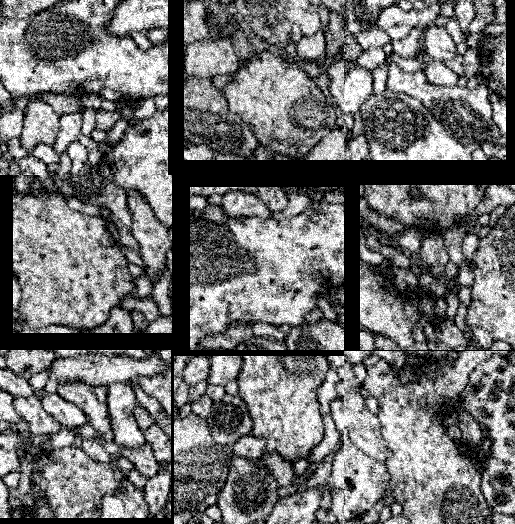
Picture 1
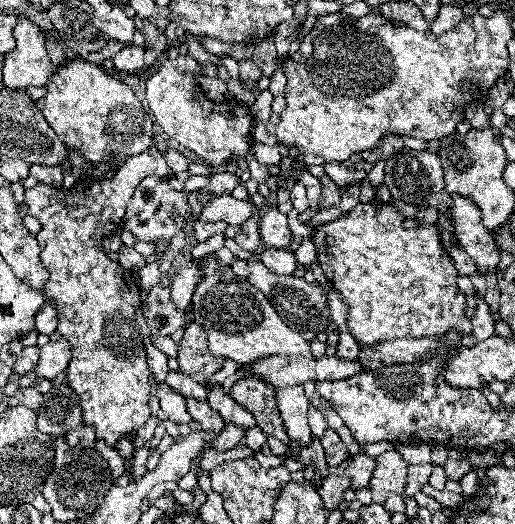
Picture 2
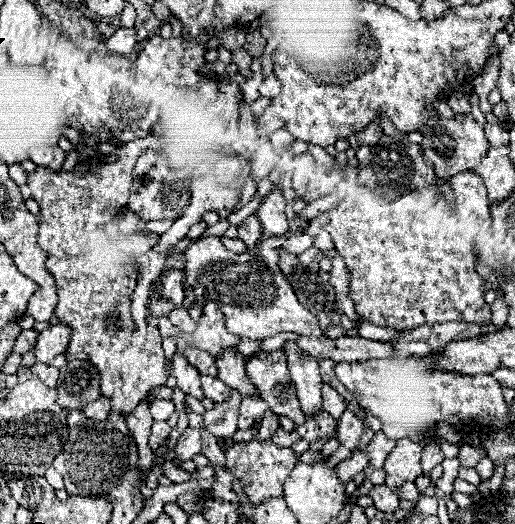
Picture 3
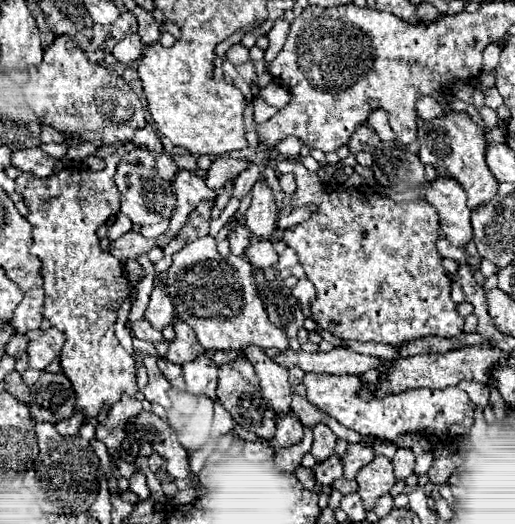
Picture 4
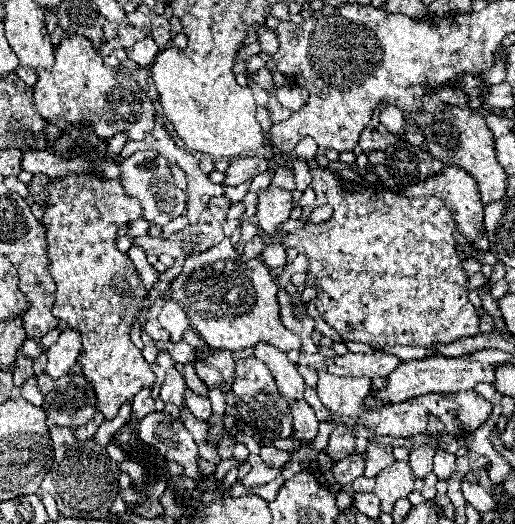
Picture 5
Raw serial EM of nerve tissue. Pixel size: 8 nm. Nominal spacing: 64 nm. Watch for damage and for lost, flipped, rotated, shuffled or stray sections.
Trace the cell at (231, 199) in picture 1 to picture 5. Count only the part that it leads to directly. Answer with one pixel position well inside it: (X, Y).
(407, 3)

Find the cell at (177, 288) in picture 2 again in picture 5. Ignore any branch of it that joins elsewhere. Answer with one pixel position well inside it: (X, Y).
(173, 319)

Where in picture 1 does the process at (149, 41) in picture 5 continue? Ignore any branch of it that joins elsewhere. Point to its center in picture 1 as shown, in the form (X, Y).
(311, 49)

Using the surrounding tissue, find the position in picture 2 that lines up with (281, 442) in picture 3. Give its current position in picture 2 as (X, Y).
(268, 461)

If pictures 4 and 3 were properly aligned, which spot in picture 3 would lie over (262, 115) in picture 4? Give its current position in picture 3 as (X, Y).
(261, 105)

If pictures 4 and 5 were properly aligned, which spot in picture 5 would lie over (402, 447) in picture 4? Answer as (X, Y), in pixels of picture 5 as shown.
(418, 449)

